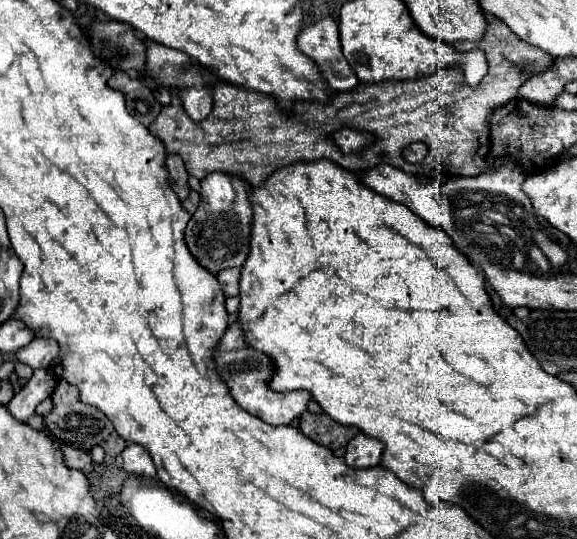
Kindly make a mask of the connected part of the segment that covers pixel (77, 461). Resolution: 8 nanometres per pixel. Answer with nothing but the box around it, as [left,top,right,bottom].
[63,444,93,472]

